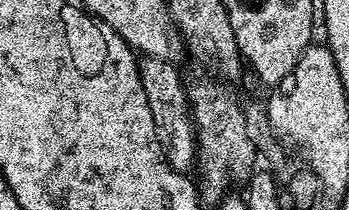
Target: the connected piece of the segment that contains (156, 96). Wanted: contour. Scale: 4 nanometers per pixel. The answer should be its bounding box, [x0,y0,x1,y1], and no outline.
[139,57,196,175]

